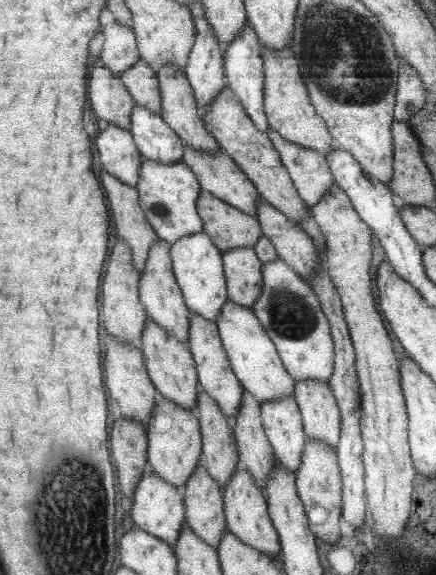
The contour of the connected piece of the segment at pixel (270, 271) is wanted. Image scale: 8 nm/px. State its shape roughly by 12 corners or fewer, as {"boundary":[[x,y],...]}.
{"boundary":[[279,256],[252,306],[297,380],[328,382],[330,324]]}

